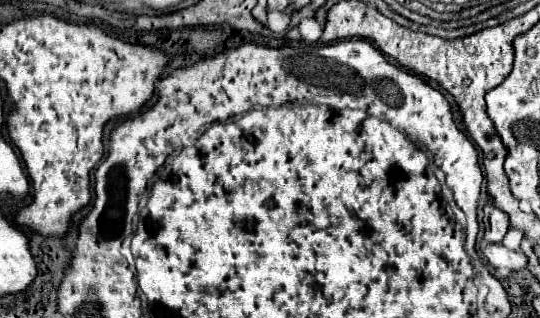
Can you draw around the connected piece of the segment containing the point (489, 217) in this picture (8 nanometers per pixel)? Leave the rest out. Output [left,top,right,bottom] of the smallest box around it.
[483,201,509,243]

